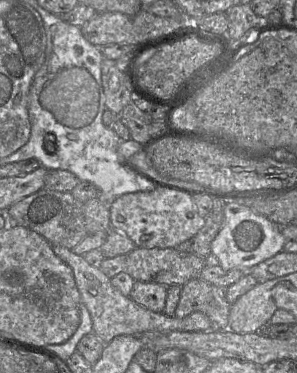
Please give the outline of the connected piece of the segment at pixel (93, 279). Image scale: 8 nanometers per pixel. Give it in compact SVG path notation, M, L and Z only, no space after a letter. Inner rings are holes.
M53 246L54 253L64 261L72 270L75 284L80 293L81 302L86 306L92 321L93 333L104 343L108 343L118 335L140 336L151 332L171 331L210 331L212 324L207 315L201 312L193 312L184 318L167 316L161 313L152 312L134 302L130 297L121 294L99 268L88 264L83 256L77 255L72 250Z

